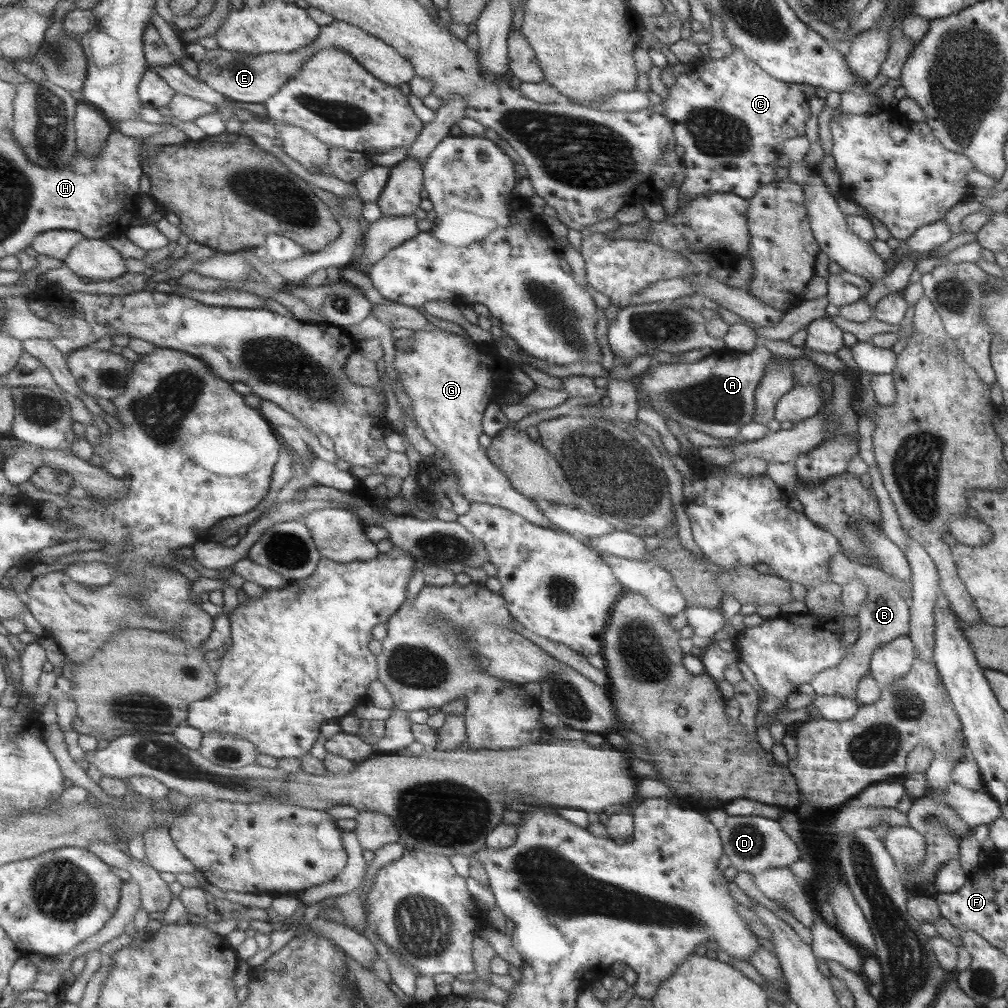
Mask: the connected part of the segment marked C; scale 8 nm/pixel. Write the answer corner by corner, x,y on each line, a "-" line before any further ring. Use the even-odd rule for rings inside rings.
731,48
730,56
719,60
704,55
687,73
679,73
667,89
667,97
660,100
664,109
661,115
672,127
677,146
683,147
685,177
679,184
677,208
685,199
707,191
728,192
750,199
759,187
777,180
775,167
783,141
805,135
805,122
810,119
809,96
815,96
814,87
777,80
735,48

